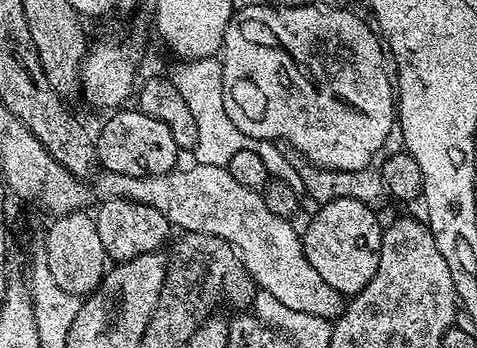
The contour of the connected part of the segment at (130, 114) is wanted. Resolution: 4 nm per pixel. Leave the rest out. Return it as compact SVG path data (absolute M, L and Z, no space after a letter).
M120 108L111 115L112 118L100 127L98 136L98 156L100 166L108 174L125 174L126 176L158 176L169 174L177 169L176 154L178 148L174 144L174 136L170 136L170 128L162 124L162 120L154 120L154 116L146 116L139 108Z

